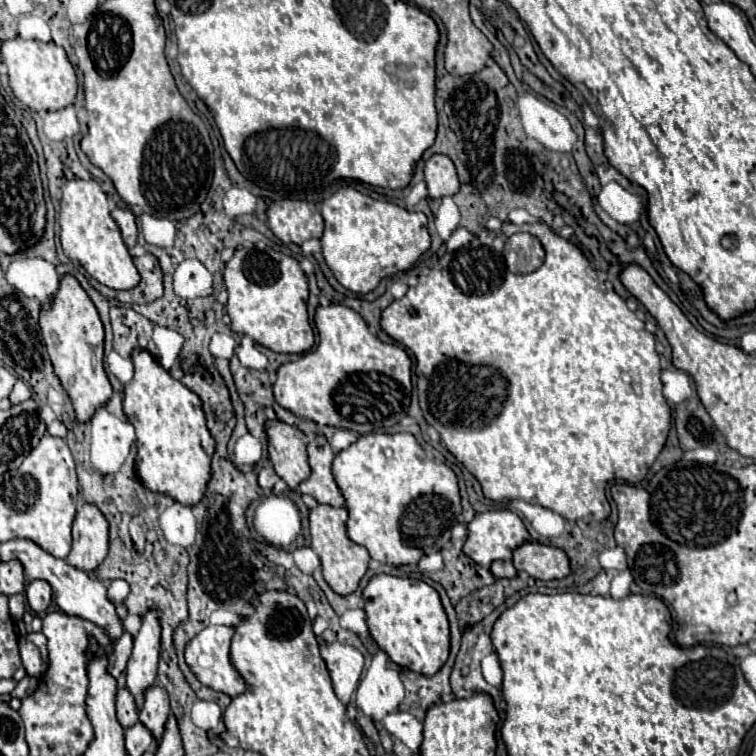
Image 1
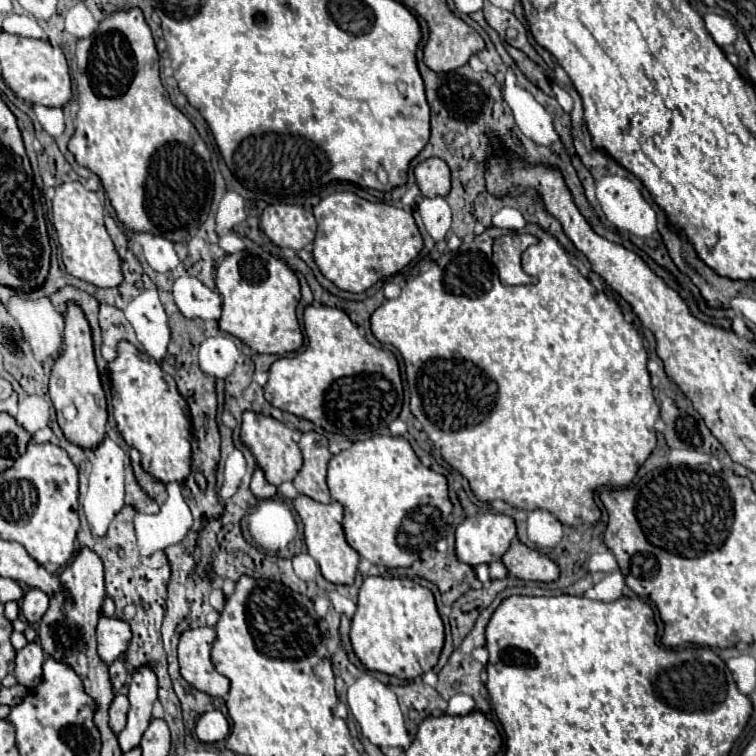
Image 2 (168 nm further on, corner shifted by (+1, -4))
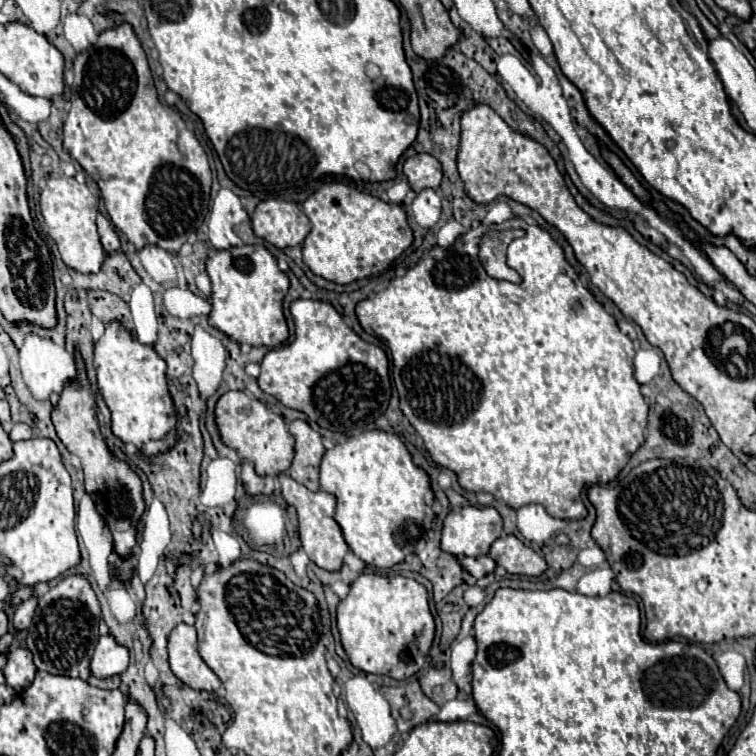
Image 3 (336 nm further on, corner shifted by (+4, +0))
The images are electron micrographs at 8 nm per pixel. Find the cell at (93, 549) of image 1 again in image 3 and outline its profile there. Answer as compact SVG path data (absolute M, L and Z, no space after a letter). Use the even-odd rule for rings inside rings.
M66 576L62 582L52 586L38 600L32 626L26 632L26 646L34 656L36 668L46 670L48 674L64 674L64 676L74 674L80 676L82 680L88 680L90 658L100 638L98 620L100 620L100 602L84 576Z

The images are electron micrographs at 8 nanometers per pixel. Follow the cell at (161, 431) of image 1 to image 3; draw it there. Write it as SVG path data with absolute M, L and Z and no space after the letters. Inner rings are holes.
M108 322L104 336L94 342L96 380L102 398L112 412L112 432L122 442L134 444L146 456L174 446L176 410L168 392L166 362L152 346L142 346L120 322Z

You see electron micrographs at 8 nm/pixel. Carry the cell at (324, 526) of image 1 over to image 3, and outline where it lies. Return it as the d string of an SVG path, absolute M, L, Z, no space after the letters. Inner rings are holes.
M278 474L276 480L282 486L282 498L292 504L298 512L298 532L300 532L300 540L302 540L302 548L304 552L310 556L310 560L324 568L324 570L340 570L344 556L350 552L340 526L334 520L334 510L336 510L336 498L328 492L312 492L306 486L302 486L300 482L296 482L294 478L290 478L288 474Z

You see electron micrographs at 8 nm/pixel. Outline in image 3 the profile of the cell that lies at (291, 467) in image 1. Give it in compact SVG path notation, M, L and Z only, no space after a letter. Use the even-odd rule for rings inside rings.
M228 390L216 402L214 420L220 440L234 448L242 460L250 460L260 476L278 476L286 472L294 458L294 436L288 432L280 414L270 412L258 398L240 390Z

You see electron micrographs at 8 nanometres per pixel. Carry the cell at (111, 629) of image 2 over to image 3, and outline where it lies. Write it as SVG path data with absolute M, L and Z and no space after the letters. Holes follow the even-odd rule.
M110 634L98 640L94 656L90 660L90 672L96 678L110 678L122 674L128 666L128 650L120 646Z

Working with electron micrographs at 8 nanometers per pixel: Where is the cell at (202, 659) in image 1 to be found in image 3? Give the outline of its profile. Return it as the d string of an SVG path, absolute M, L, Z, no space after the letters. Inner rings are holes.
M178 624L170 632L168 662L174 676L190 688L218 692L222 686L220 678L206 666L206 662L198 654L198 638L194 626Z

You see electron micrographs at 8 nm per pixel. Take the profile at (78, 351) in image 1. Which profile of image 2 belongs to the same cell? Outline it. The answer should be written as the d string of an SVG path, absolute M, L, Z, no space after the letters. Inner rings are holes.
M69 302L65 310L63 346L61 346L61 354L57 356L57 362L53 362L51 368L49 394L57 410L57 422L69 442L79 444L83 448L93 448L103 440L105 424L107 424L107 398L95 364L89 322L85 314L81 314L81 306L77 306L75 302Z

